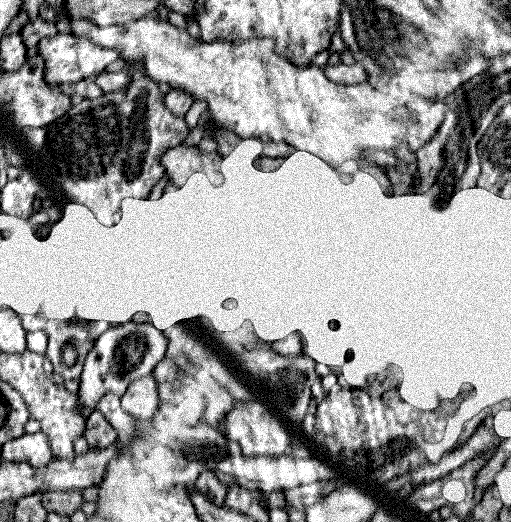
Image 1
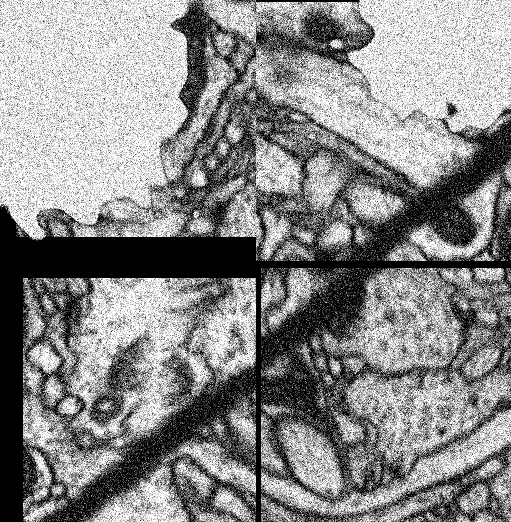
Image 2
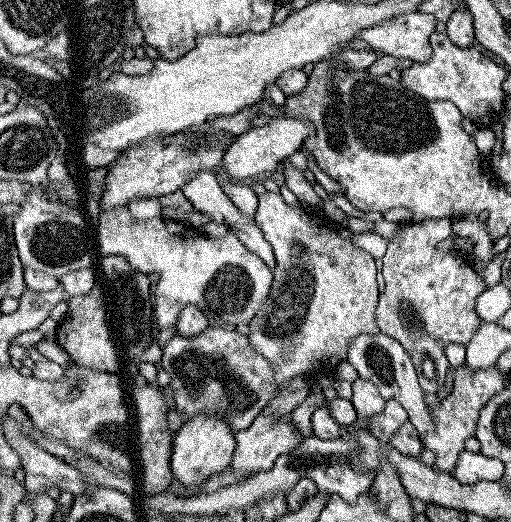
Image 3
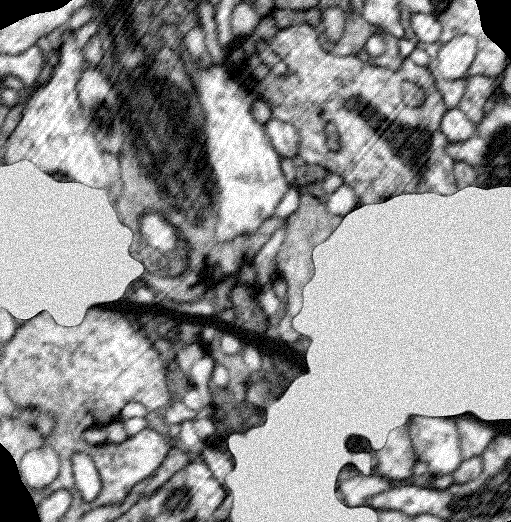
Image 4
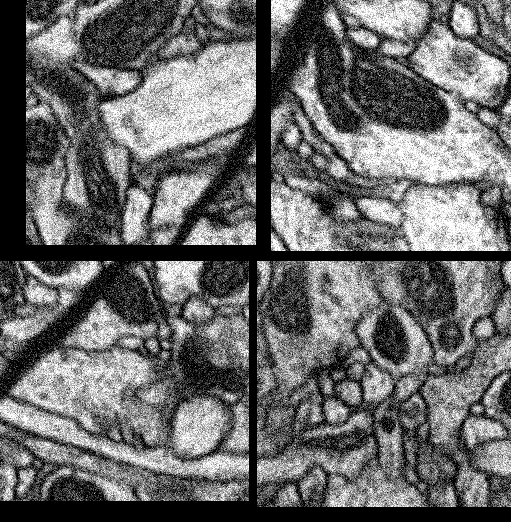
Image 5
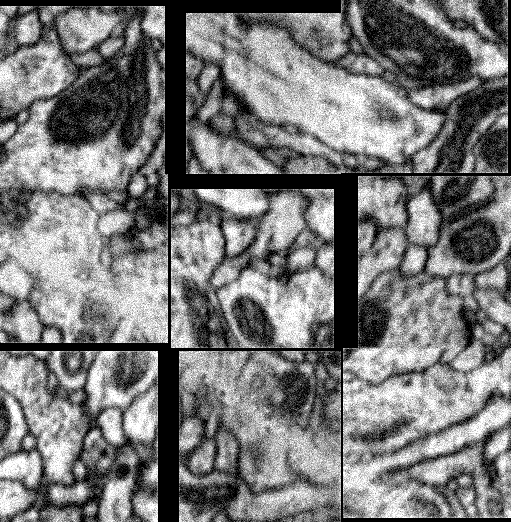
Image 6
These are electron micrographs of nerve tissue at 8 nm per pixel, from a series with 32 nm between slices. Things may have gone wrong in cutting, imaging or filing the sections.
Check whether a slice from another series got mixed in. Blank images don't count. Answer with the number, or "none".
4

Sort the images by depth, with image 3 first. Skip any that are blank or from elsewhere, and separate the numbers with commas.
3, 1, 6, 5, 2

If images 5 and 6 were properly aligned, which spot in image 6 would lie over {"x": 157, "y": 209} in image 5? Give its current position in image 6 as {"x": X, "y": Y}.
{"x": 402, "y": 213}

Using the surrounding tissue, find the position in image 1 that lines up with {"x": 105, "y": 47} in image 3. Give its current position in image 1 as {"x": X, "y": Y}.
{"x": 376, "y": 53}

